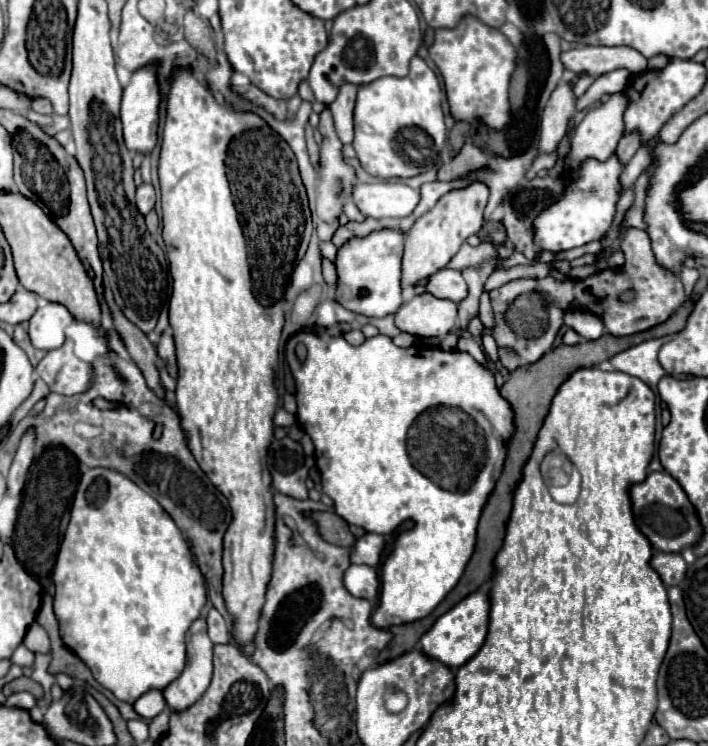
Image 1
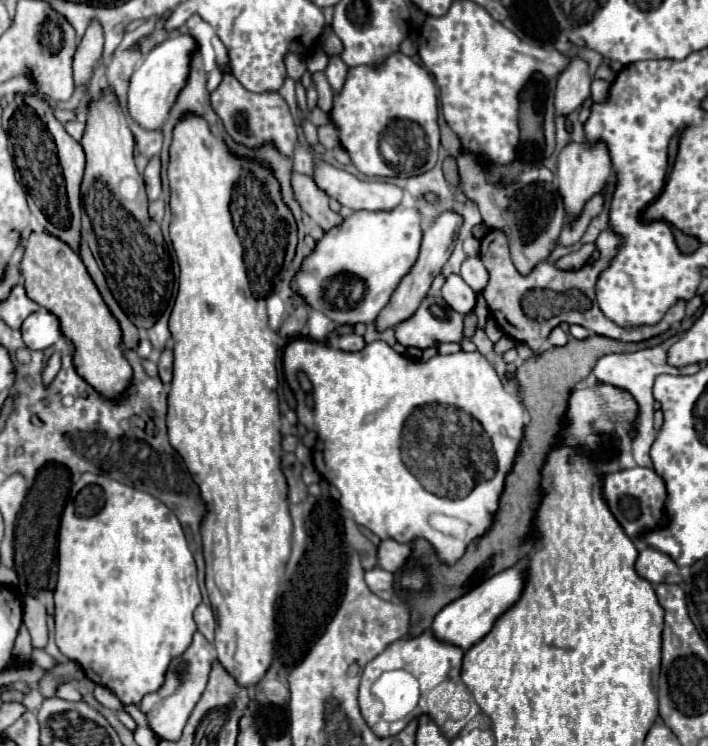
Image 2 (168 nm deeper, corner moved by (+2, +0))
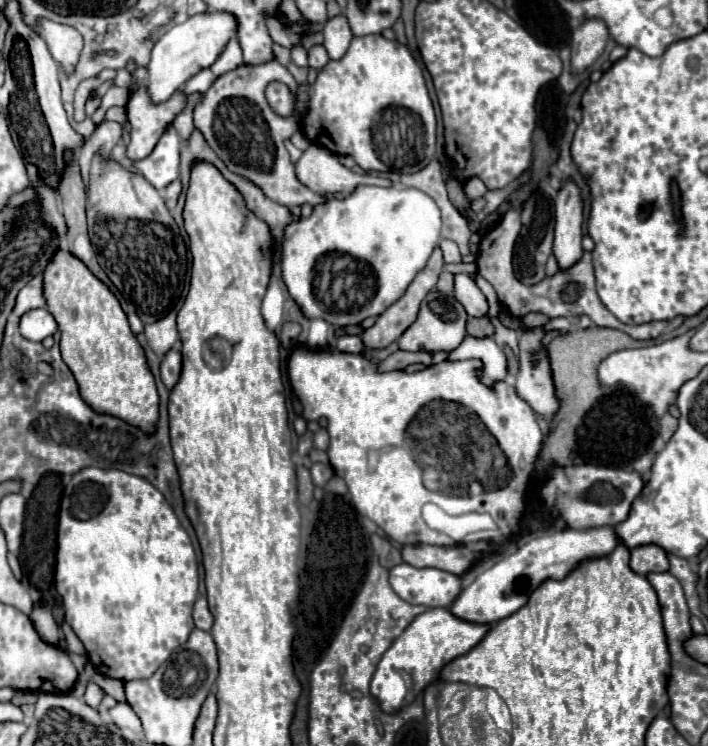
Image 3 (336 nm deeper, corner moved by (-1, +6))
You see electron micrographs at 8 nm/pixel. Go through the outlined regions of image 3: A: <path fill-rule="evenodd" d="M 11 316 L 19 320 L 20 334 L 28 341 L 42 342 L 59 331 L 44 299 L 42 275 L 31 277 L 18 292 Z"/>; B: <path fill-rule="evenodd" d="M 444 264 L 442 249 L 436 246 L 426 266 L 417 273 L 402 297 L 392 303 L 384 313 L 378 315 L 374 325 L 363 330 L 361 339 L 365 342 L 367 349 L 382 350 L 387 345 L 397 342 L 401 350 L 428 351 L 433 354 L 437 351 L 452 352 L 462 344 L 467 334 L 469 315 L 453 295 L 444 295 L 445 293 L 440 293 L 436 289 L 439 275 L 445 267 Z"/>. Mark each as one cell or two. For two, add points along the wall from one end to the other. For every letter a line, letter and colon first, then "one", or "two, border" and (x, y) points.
A: two, border (46, 306), (31, 308), (18, 319)
B: two, border (435, 289), (421, 301), (415, 318), (396, 339), (397, 341)

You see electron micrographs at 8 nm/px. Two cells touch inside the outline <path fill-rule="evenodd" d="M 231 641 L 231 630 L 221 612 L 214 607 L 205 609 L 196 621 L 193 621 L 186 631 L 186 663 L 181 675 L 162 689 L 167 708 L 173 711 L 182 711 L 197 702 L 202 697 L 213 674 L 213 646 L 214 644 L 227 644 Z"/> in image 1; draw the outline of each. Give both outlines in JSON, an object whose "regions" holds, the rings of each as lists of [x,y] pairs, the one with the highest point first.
{"regions":[[[[214,607],[205,609],[206,626],[214,644],[227,644],[231,641],[231,630],[221,612]]],[[[204,613],[196,621],[193,621],[189,630],[186,631],[186,663],[181,675],[178,675],[177,679],[162,689],[169,710],[182,711],[187,709],[205,693],[212,678],[211,674],[213,674],[213,646],[214,643],[209,637],[206,614]]]]}

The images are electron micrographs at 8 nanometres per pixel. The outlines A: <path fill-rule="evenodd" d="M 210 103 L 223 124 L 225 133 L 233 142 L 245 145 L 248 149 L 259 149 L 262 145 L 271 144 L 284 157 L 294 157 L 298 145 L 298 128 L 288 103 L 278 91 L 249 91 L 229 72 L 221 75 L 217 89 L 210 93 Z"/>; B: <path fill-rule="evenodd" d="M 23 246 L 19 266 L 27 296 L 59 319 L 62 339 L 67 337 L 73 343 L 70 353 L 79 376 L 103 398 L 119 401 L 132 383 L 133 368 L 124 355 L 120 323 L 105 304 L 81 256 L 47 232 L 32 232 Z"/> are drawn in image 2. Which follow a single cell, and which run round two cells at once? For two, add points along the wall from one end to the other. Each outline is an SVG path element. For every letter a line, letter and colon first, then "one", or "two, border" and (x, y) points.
A: one
B: one

